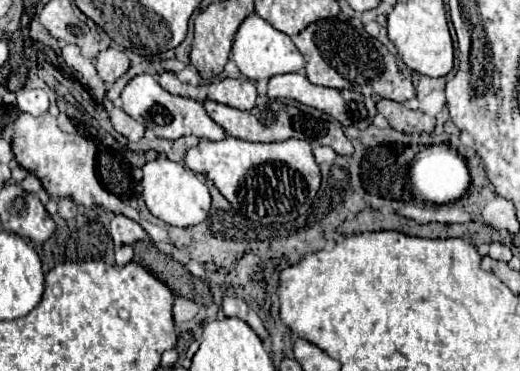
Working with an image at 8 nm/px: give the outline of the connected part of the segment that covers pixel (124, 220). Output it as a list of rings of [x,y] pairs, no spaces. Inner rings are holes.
[[[115,215],[115,219],[109,225],[109,233],[111,233],[115,245],[133,245],[133,243],[149,237],[137,221],[133,221],[125,215]]]

